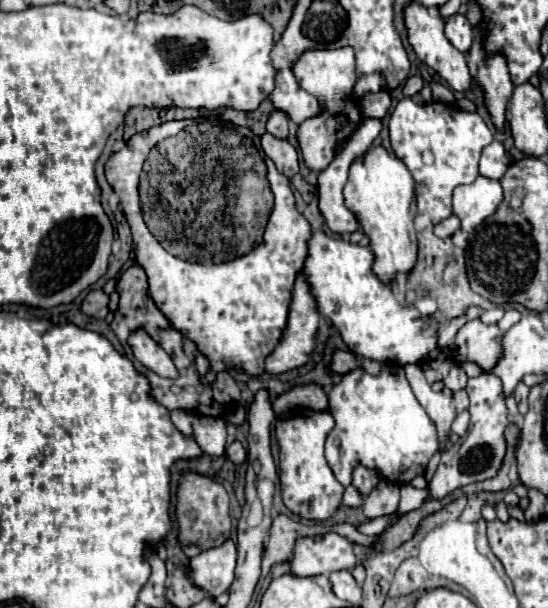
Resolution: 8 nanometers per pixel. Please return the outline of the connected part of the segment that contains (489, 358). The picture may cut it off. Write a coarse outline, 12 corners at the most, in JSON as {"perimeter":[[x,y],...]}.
{"perimeter":[[469,320],[449,358],[483,370],[501,358],[501,330]]}

